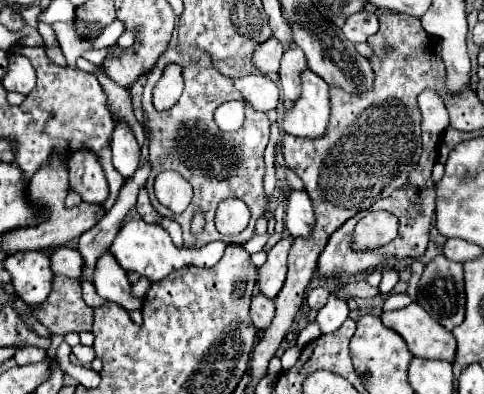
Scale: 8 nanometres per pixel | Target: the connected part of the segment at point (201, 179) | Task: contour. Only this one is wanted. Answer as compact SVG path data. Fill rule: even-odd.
M166 49L160 55L160 61L156 61L156 69L152 69L152 73L148 75L148 83L144 87L144 95L142 95L144 127L146 127L146 135L148 135L148 149L150 149L150 161L152 161L152 173L146 181L146 191L150 193L152 207L160 215L174 217L180 223L180 227L184 231L184 247L188 247L188 249L222 239L222 235L214 227L214 213L216 213L218 203L224 201L226 197L242 199L252 213L250 225L240 235L232 237L232 243L246 243L248 239L252 239L256 235L254 223L266 211L268 199L262 189L262 179L264 179L264 171L266 171L264 149L270 139L270 121L268 121L266 113L254 111L244 101L244 105L246 105L244 125L238 131L224 133L214 123L214 111L226 101L244 101L244 97L240 97L240 93L234 89L232 79L220 75L212 67L210 55L202 49L188 49L184 53L178 53L176 49ZM168 63L176 63L182 67L184 93L180 95L178 103L174 107L170 107L168 111L156 111L152 105L152 89L158 83L160 75ZM164 169L178 171L186 181L190 181L190 185L194 189L194 197L192 197L188 209L180 215L172 215L170 209L162 207L160 201L154 197L154 189L152 189L154 179ZM196 209L202 209L206 215L206 229L199 238L190 235L190 217L194 215Z

